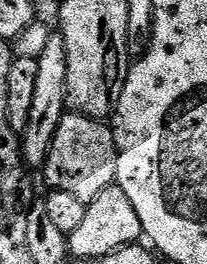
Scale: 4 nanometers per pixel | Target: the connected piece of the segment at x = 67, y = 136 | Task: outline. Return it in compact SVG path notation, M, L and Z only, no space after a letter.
M78 112L66 114L59 122L59 130L55 130L55 142L51 142L51 154L45 159L43 175L52 191L75 194L75 198L86 202L99 198L99 194L103 194L103 190L110 188L117 179L117 143L112 127L90 116L80 116Z

